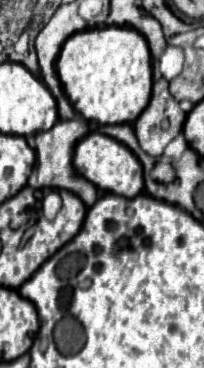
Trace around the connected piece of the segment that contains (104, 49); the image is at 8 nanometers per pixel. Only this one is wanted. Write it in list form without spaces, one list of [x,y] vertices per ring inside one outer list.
[[[128,26],[92,28],[72,34],[56,62],[62,86],[74,110],[96,124],[132,124],[148,106],[152,60],[146,38]]]

